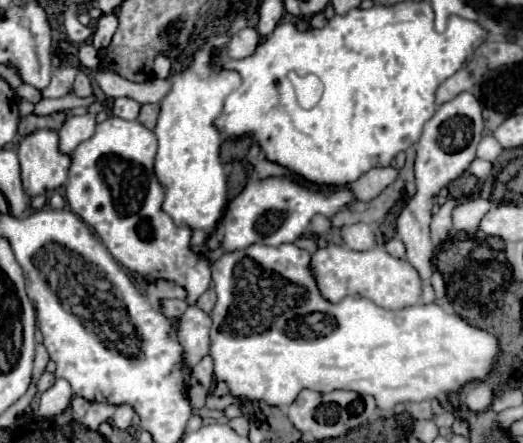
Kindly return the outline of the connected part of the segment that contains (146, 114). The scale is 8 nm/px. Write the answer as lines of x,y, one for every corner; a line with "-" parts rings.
143,105
143,107
141,107
141,113
139,113
139,121
141,121
145,127
153,129
155,123
157,123
157,115
159,115
159,107
157,107
157,105

